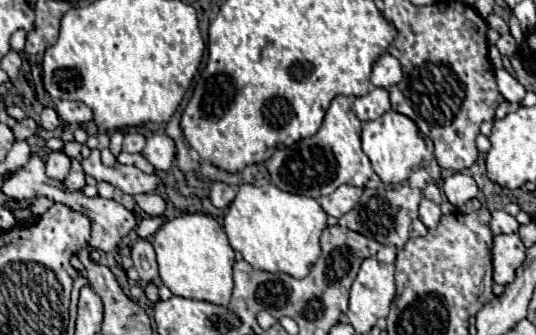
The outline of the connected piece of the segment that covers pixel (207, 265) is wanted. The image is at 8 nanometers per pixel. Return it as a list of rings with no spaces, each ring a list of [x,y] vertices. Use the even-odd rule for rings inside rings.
[[[194,213],[166,221],[154,233],[152,245],[158,257],[160,279],[174,295],[188,299],[202,299],[224,307],[230,303],[234,289],[232,281],[234,249],[228,243],[226,231],[220,227],[220,223],[214,217]]]

